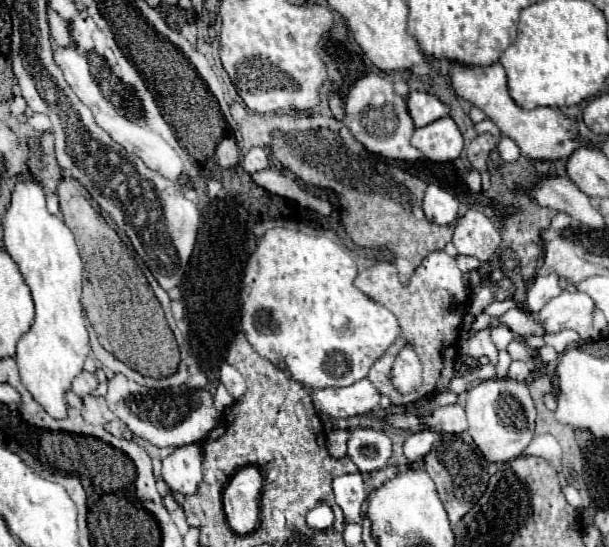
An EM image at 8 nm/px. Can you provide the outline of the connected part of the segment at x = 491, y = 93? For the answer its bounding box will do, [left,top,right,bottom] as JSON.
[449,63,581,161]

